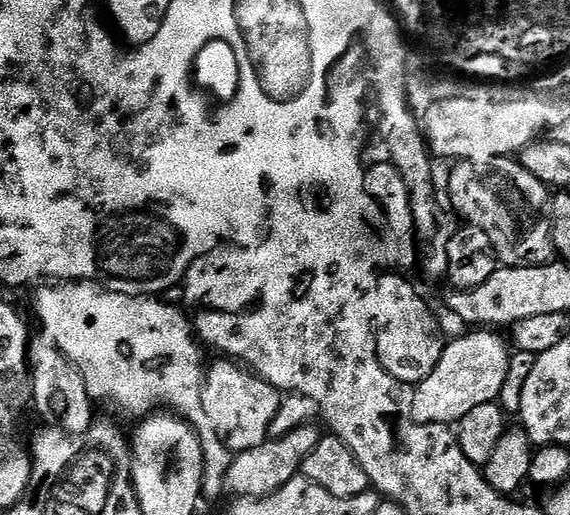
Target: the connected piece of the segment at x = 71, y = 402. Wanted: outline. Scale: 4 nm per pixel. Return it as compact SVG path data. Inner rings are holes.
M42 336L37 338L28 346L33 405L36 410L38 406L47 427L57 428L70 436L85 435L96 418L85 382L77 368L53 341Z

